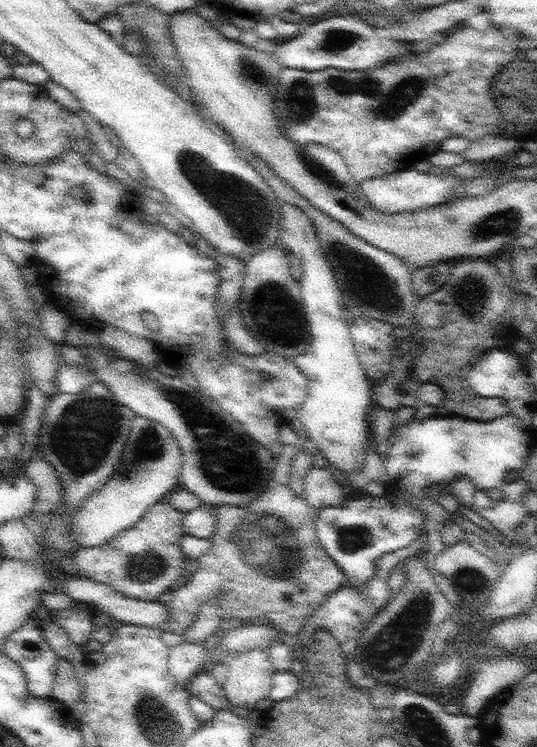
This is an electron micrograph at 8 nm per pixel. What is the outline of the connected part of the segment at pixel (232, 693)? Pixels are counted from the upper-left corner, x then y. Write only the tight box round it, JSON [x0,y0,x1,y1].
[223,649,276,711]

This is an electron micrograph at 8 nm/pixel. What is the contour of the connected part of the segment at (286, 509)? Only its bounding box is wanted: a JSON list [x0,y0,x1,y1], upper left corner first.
[162,420,346,638]

